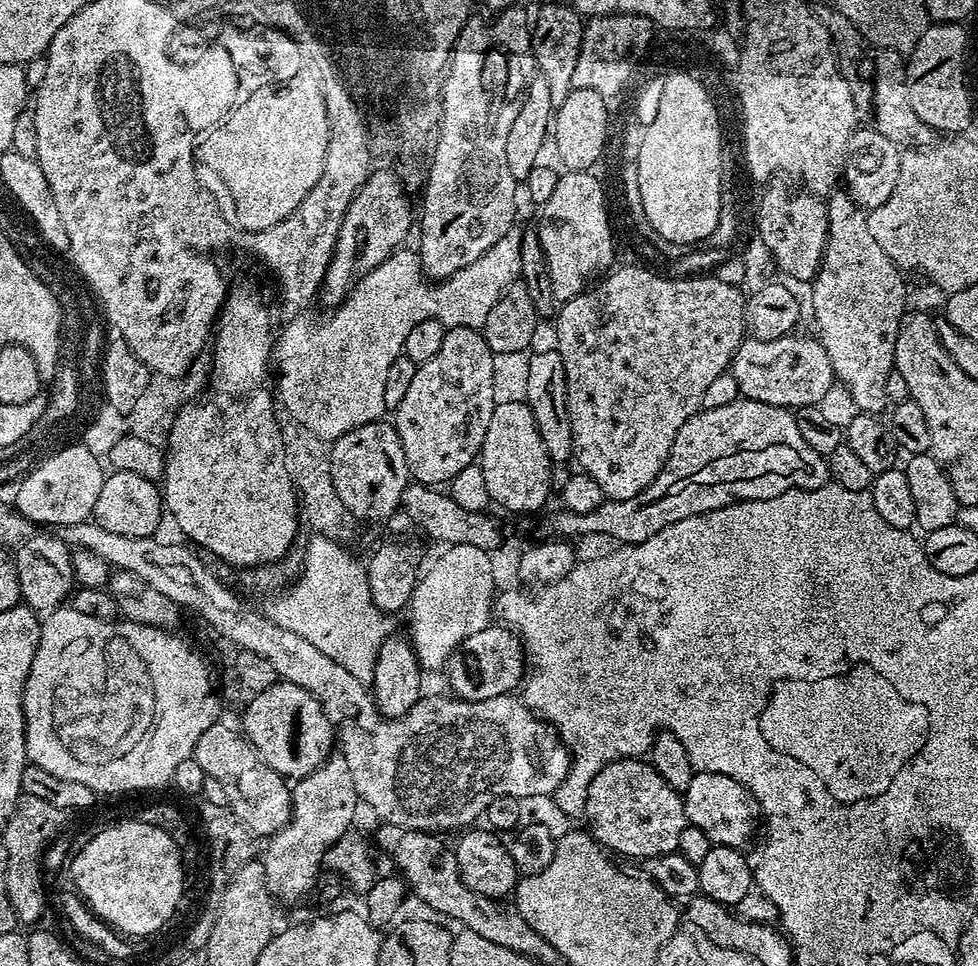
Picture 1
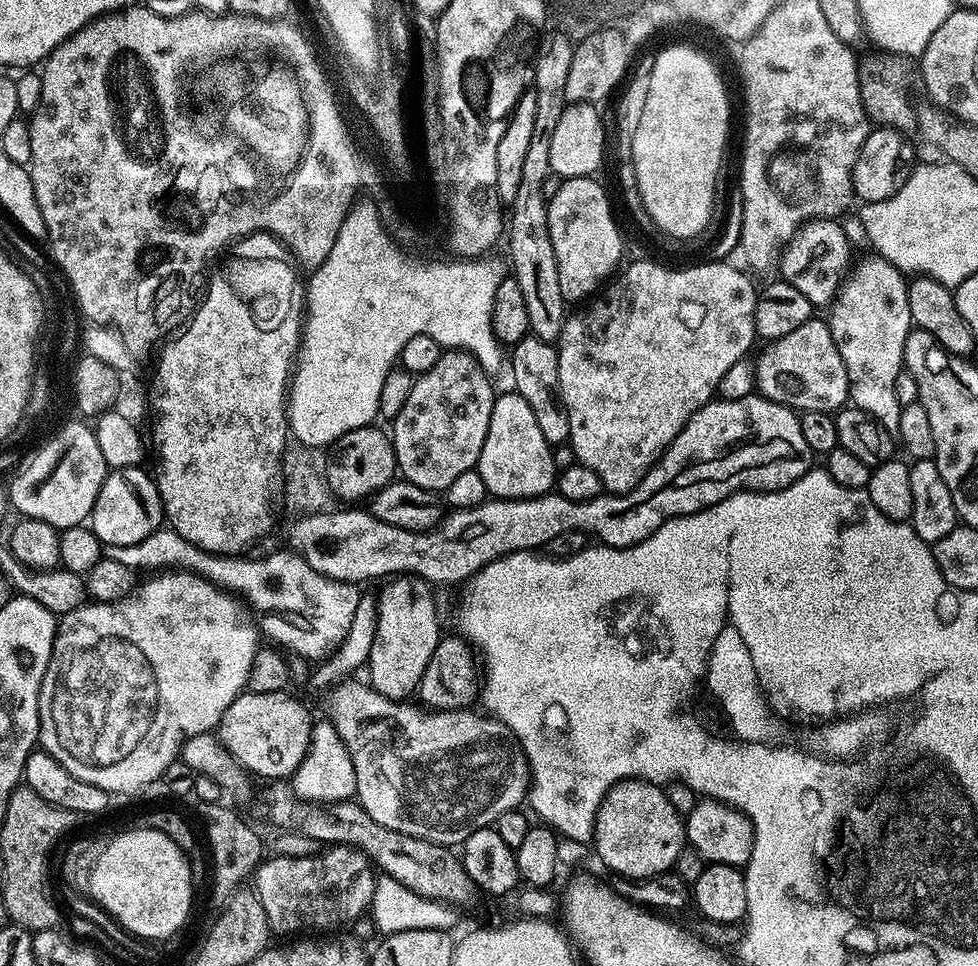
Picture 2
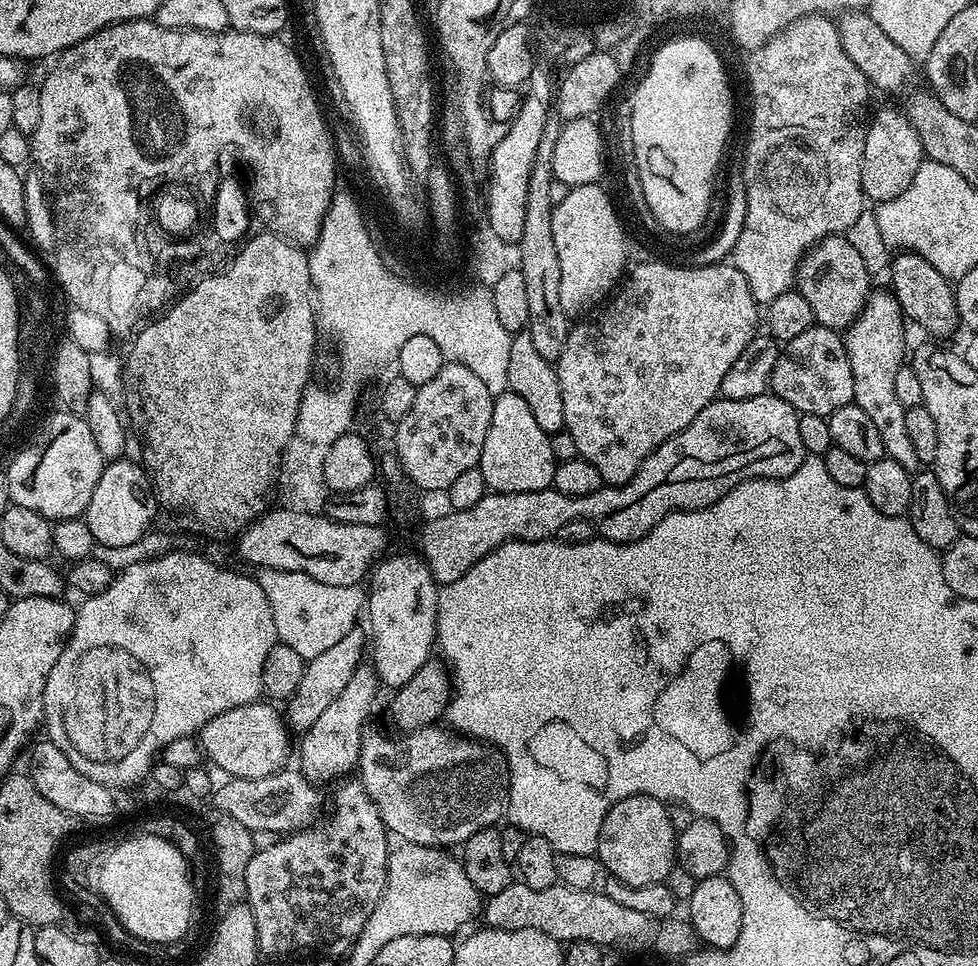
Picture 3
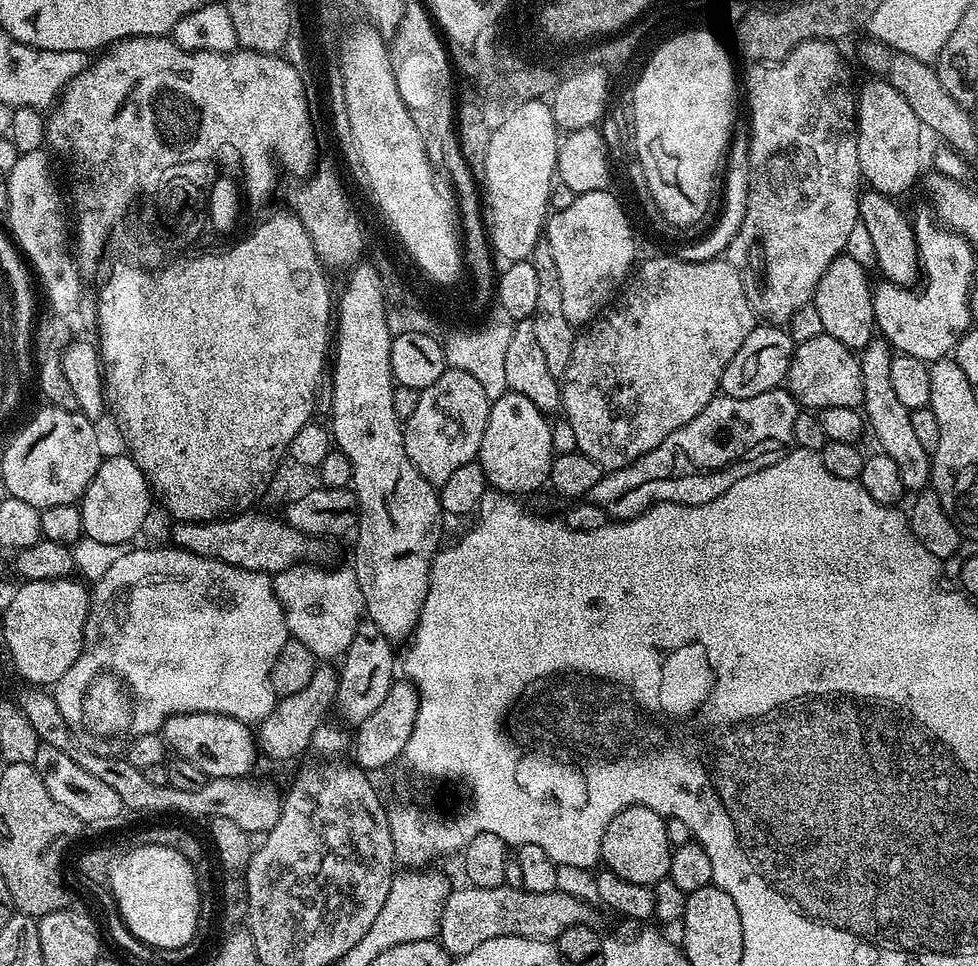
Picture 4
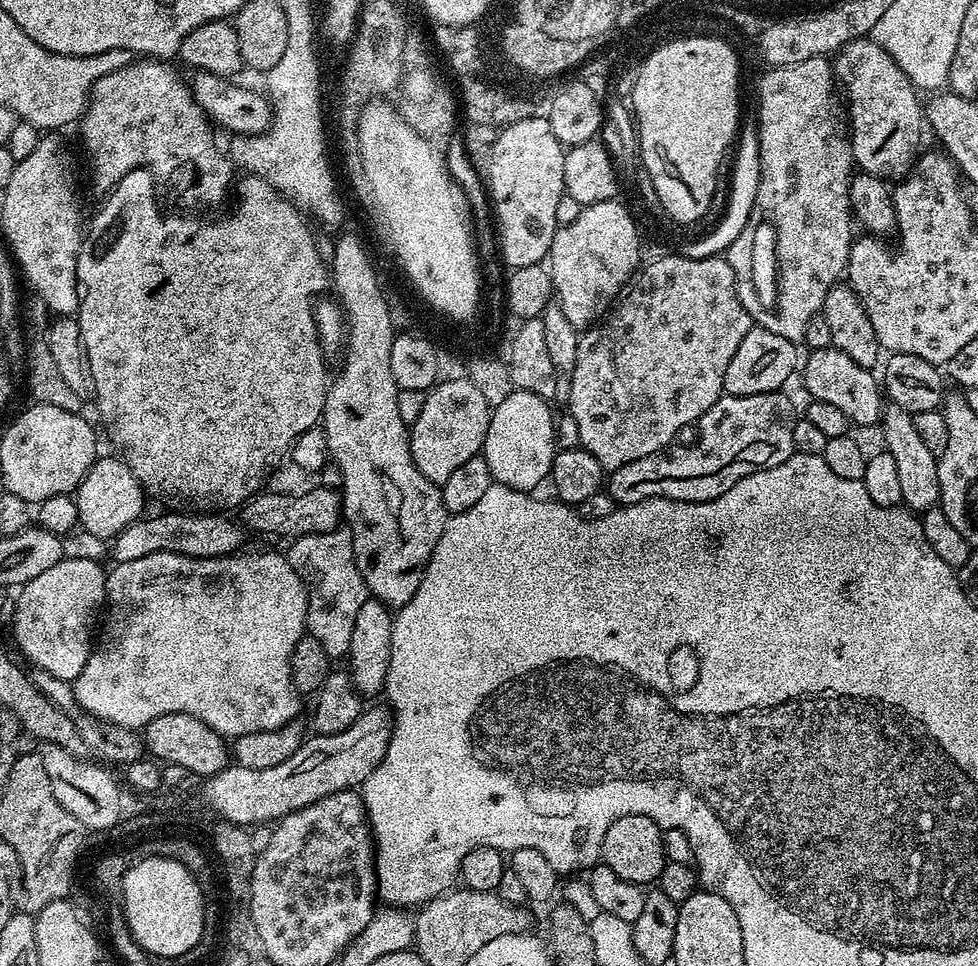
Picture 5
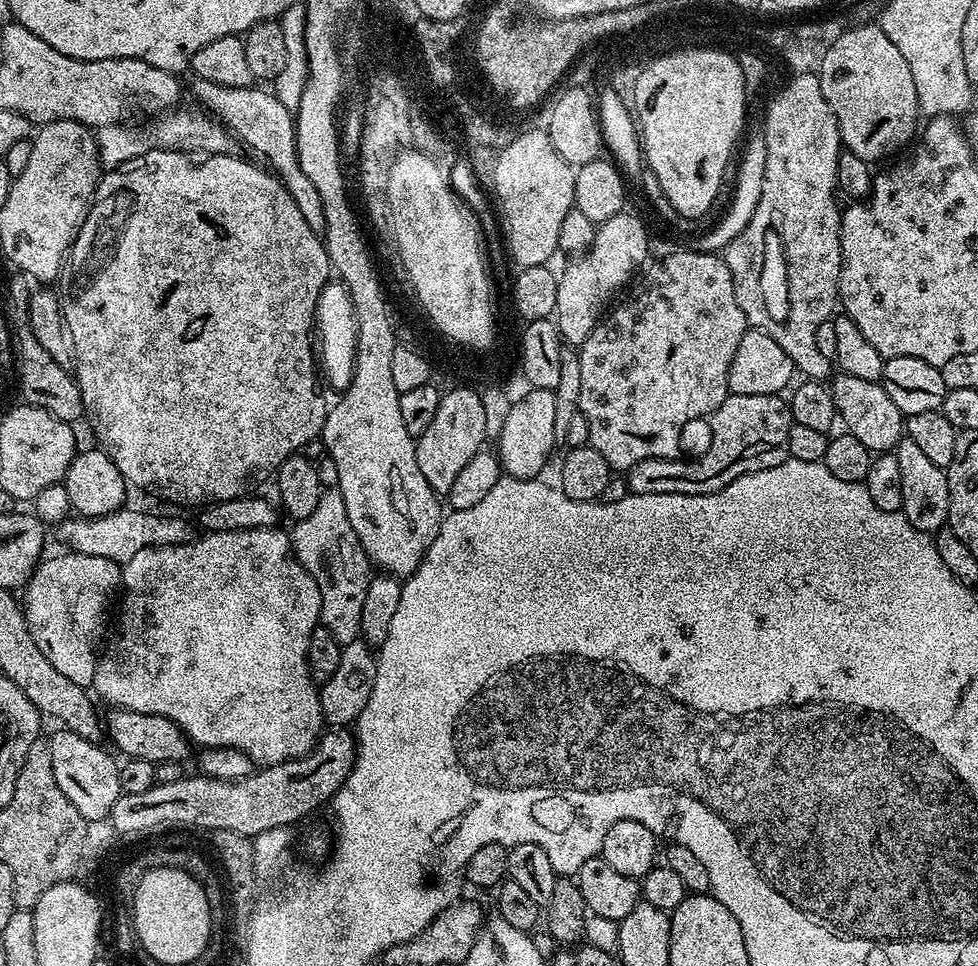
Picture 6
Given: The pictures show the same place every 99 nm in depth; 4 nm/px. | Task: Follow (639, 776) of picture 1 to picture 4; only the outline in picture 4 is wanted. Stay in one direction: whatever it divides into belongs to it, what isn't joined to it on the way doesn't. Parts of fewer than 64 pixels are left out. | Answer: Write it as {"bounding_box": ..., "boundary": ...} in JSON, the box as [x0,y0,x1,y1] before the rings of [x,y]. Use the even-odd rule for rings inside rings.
{"bounding_box":[600,804,673,886],"boundary":[[[631,804],[619,812],[606,826],[600,842],[600,859],[607,871],[626,878],[626,882],[638,882],[649,886],[665,879],[671,870],[673,849],[666,838],[665,817],[641,804]]]}

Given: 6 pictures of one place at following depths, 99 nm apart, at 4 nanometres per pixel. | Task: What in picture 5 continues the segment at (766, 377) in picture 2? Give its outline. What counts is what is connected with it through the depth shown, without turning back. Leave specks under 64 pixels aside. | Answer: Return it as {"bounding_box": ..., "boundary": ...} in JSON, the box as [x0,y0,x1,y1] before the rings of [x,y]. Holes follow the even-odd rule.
{"bounding_box":[802,347,886,425],"boundary":[[[835,347],[813,348],[807,355],[808,361],[805,364],[803,361],[802,372],[804,368],[804,388],[812,400],[830,402],[830,406],[842,410],[842,414],[846,414],[853,425],[881,423],[886,404],[882,399],[881,385],[877,377],[876,380],[872,377],[873,373],[869,369],[863,368],[849,354]]]}

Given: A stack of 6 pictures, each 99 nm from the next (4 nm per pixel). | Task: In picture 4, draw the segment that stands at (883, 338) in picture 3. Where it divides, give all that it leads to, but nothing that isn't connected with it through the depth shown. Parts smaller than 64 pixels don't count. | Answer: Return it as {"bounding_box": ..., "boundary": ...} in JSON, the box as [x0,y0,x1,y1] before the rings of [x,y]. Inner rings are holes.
{"bounding_box":[859,338,932,494],"boundary":[[[873,338],[859,353],[864,390],[862,412],[871,435],[873,432],[877,442],[880,443],[879,451],[894,458],[902,474],[902,486],[909,493],[915,494],[929,487],[932,478],[932,458],[914,434],[911,411],[906,406],[902,406],[902,401],[894,394],[894,385],[890,383],[890,362],[893,355],[893,349],[880,338]]]}

